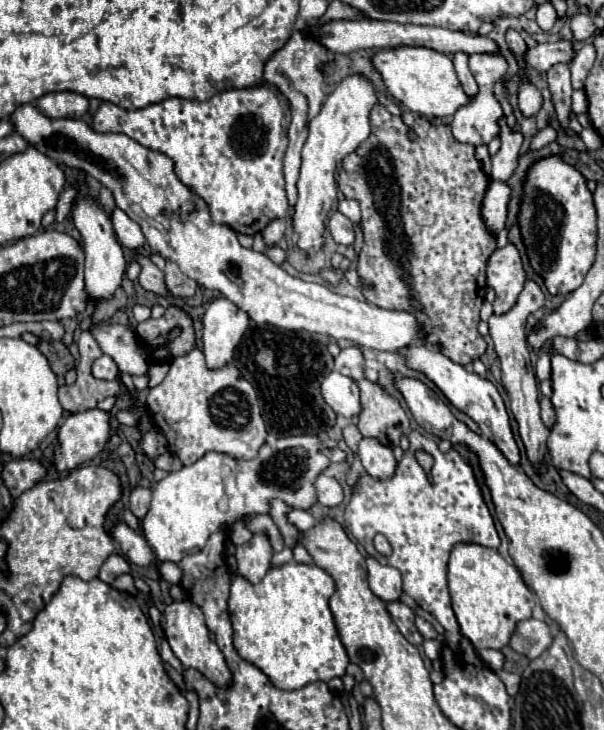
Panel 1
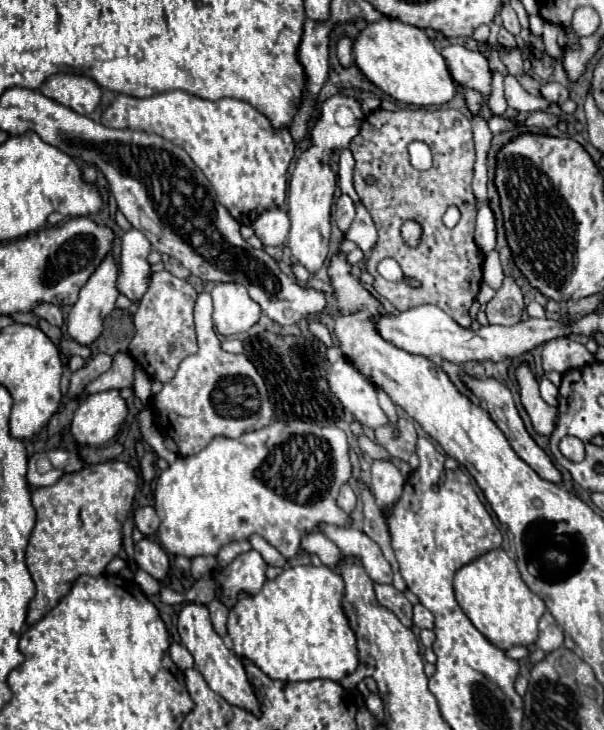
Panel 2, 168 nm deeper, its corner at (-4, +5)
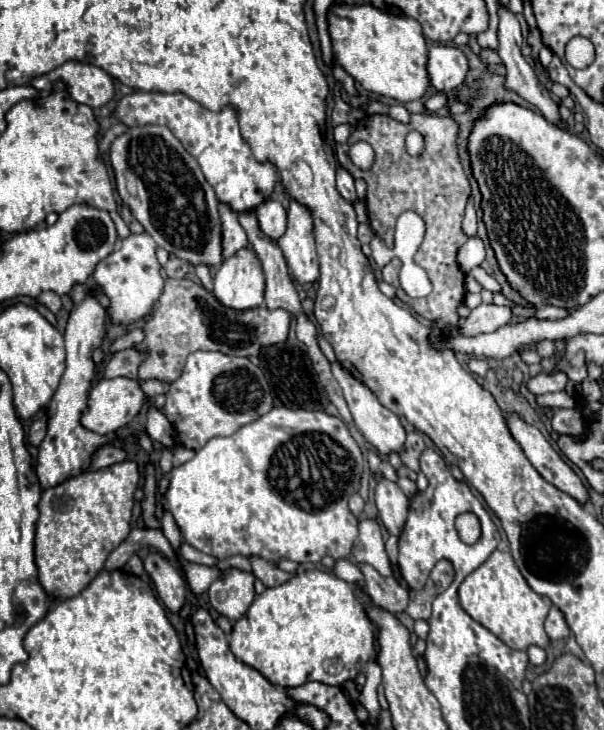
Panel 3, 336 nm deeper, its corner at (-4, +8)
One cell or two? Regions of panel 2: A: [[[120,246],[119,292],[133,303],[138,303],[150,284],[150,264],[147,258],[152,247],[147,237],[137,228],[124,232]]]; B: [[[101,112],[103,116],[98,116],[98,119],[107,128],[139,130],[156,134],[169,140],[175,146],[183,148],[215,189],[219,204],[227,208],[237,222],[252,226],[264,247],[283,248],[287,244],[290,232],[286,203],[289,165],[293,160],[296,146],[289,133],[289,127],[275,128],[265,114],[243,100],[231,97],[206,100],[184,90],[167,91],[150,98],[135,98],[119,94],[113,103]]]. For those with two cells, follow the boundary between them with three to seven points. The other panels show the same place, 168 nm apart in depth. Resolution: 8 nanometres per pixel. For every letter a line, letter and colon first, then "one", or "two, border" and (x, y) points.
A: one
B: two, border (286, 208), (272, 207), (267, 209), (252, 225)

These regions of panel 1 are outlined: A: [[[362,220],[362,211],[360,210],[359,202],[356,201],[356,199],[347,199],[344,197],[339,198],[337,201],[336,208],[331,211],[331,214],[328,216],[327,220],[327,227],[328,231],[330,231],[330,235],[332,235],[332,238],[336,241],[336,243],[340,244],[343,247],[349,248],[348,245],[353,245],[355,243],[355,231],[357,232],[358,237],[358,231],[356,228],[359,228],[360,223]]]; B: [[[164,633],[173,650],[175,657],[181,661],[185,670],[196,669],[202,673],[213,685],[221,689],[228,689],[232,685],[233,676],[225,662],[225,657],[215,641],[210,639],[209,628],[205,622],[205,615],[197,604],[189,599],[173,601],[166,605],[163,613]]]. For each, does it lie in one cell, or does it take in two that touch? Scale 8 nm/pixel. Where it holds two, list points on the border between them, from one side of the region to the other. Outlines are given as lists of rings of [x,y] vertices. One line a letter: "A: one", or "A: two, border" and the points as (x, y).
A: two, border (336, 208), (347, 217), (356, 227)
B: one

